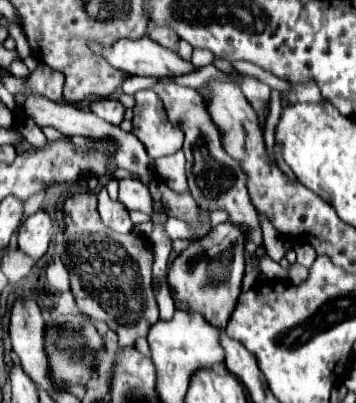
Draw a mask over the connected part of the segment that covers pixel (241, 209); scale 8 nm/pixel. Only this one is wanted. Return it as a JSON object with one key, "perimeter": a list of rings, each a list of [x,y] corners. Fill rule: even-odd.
{"perimeter":[[[167,86],[163,104],[165,104],[165,112],[167,112],[169,120],[175,126],[179,126],[179,120],[181,120],[181,130],[185,134],[183,152],[187,158],[187,184],[193,194],[193,200],[201,208],[207,208],[207,210],[223,208],[229,214],[231,224],[239,224],[239,228],[247,228],[249,242],[253,242],[257,246],[263,244],[259,214],[257,214],[255,206],[251,204],[247,186],[245,186],[247,176],[243,174],[241,164],[225,154],[221,140],[219,140],[219,130],[203,106],[201,94],[195,90],[187,90],[183,86]]]}

